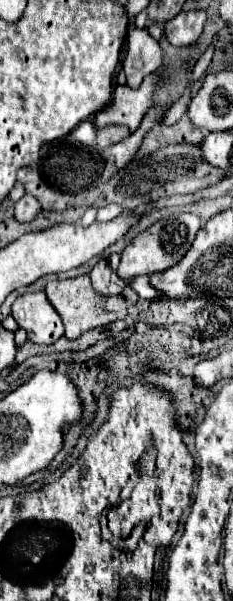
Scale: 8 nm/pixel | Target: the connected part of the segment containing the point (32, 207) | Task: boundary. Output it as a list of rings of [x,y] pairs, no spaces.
[[[24,195],[18,203],[16,203],[16,221],[20,221],[20,223],[30,223],[40,211],[42,211],[42,207],[40,207],[40,203],[38,203],[38,199],[34,199],[34,197],[30,197],[30,195]]]

